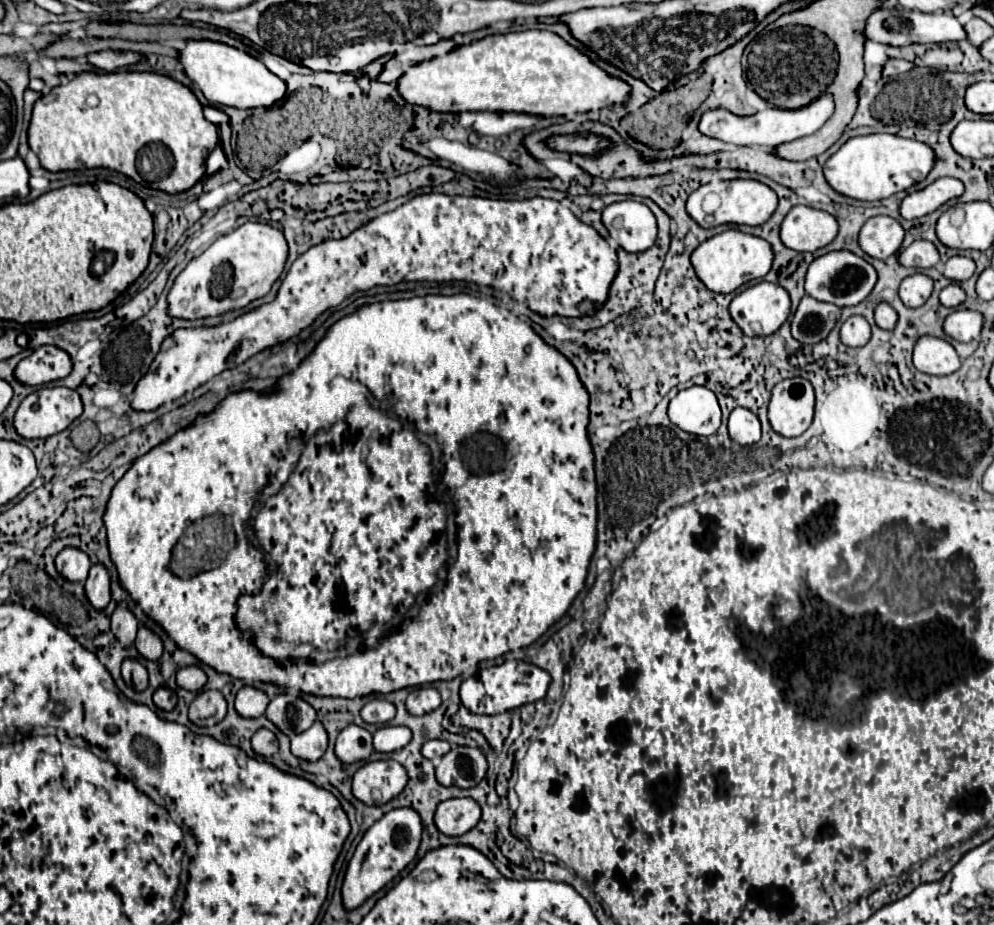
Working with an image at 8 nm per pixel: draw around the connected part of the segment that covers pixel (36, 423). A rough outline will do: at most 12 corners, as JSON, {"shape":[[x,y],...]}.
{"shape":[[42,388],[22,400],[14,428],[48,438],[82,414],[78,392]]}

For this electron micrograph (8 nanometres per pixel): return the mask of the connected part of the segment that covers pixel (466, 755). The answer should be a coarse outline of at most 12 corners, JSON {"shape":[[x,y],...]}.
{"shape":[[452,746],[440,758],[442,786],[472,788],[486,776],[480,748]]}

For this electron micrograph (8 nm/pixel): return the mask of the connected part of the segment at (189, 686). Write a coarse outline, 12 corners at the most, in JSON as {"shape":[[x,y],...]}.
{"shape":[[198,666],[180,668],[176,684],[198,692],[206,684],[206,674]]}

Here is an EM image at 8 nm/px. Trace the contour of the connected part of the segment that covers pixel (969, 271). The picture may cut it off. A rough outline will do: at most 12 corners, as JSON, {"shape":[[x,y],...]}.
{"shape":[[952,256],[944,264],[944,276],[952,282],[974,274],[974,260]]}

